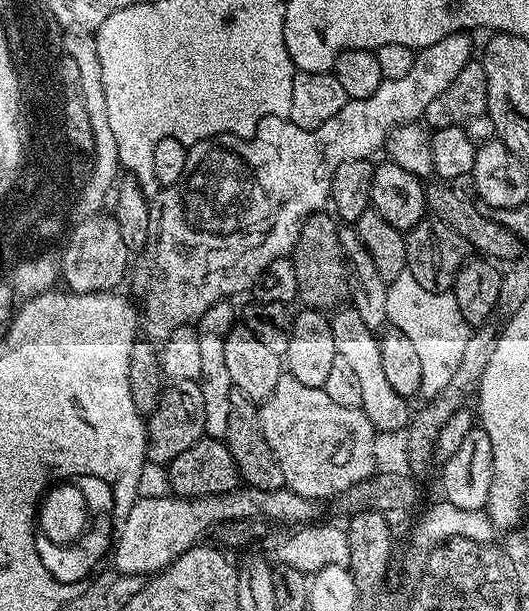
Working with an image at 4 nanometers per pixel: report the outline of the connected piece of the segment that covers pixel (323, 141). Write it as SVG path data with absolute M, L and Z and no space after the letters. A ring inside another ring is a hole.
M458 32L457 34L449 34L449 38L441 38L441 42L433 42L433 46L425 46L418 49L412 68L403 77L384 80L381 86L370 89L366 94L360 95L359 99L348 100L340 112L333 114L333 118L329 118L329 122L325 122L316 128L302 128L285 116L266 116L259 124L258 132L250 138L229 135L211 136L207 140L198 140L196 144L190 145L187 149L187 161L185 162L185 170L181 174L181 178L177 178L175 184L160 187L150 201L149 238L142 249L142 252L144 252L143 257L139 260L139 265L136 268L134 265L133 268L136 292L134 292L134 295L136 297L138 297L137 295L143 296L143 304L141 303L141 328L145 336L148 336L151 340L163 342L178 327L194 325L201 318L201 314L205 314L205 310L209 310L209 306L213 306L218 300L235 298L238 292L243 292L246 288L247 291L254 289L263 269L269 266L274 259L286 257L294 249L301 226L306 222L307 217L315 212L322 212L328 207L330 183L333 182L334 171L342 163L374 157L374 152L379 147L380 151L388 143L391 132L399 124L413 124L423 120L423 115L429 106L429 102L433 102L433 98L437 98L437 94L441 90L445 90L445 86L449 86L449 82L453 82L453 77L472 60L471 38L468 33Z

